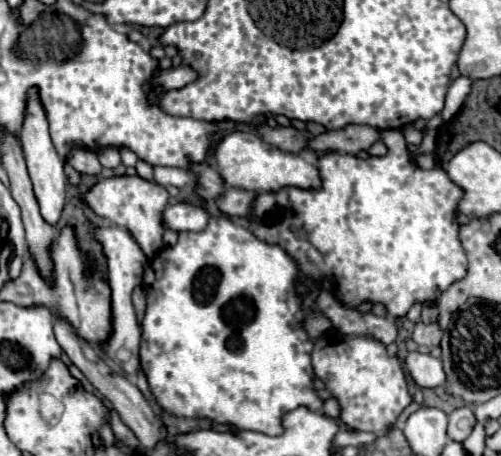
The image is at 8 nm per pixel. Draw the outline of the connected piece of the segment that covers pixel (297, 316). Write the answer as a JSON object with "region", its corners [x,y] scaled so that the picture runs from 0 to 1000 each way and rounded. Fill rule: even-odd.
{"region":[[[437,471],[421,476],[413,498],[397,511],[357,511],[353,537],[317,550],[297,572],[297,590],[305,594],[305,616],[289,629],[293,682],[281,704],[281,805],[305,871],[329,901],[381,919],[417,914],[437,928],[469,932],[473,941],[529,954],[565,950],[561,914],[573,901],[593,893],[641,901],[645,879],[625,857],[625,748],[605,721],[609,686],[601,678],[601,651],[589,638],[593,586],[557,537],[517,529],[489,498]],[[437,686],[453,686],[457,704],[441,708]]]}

